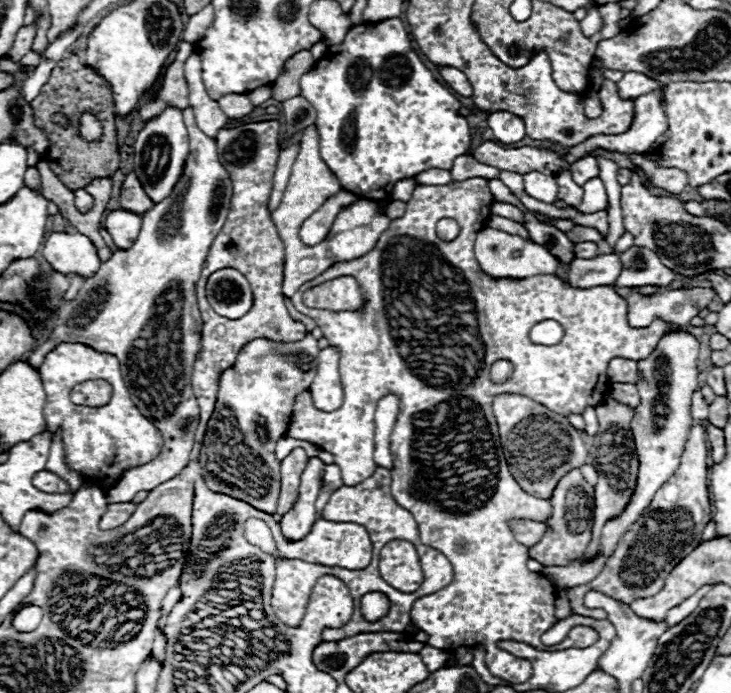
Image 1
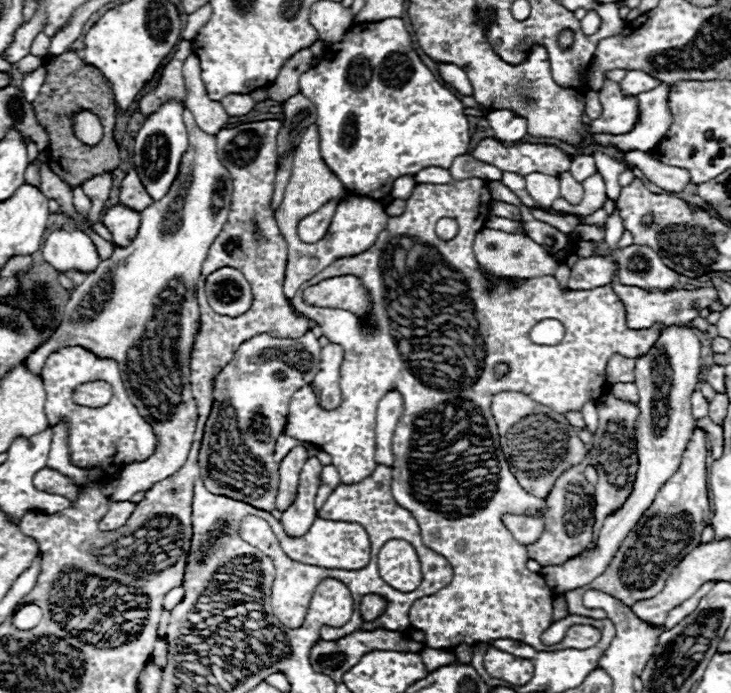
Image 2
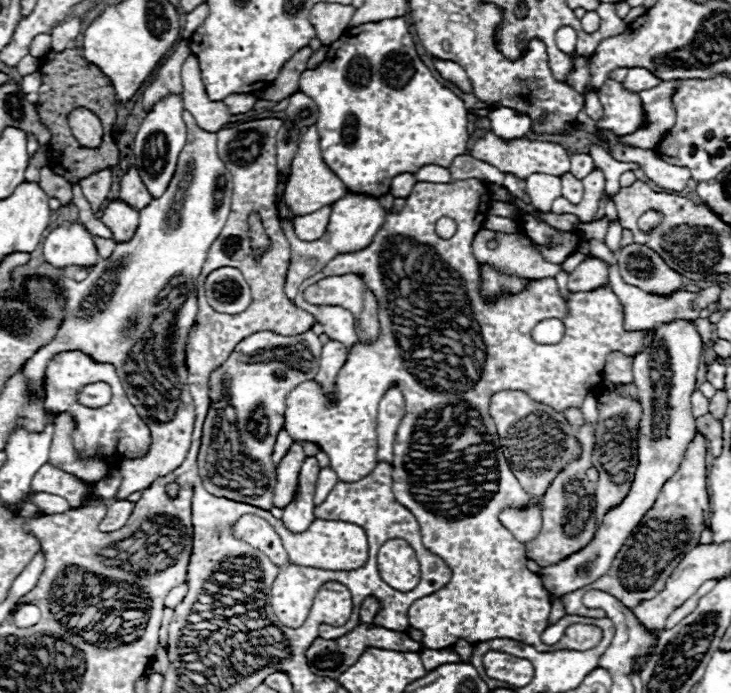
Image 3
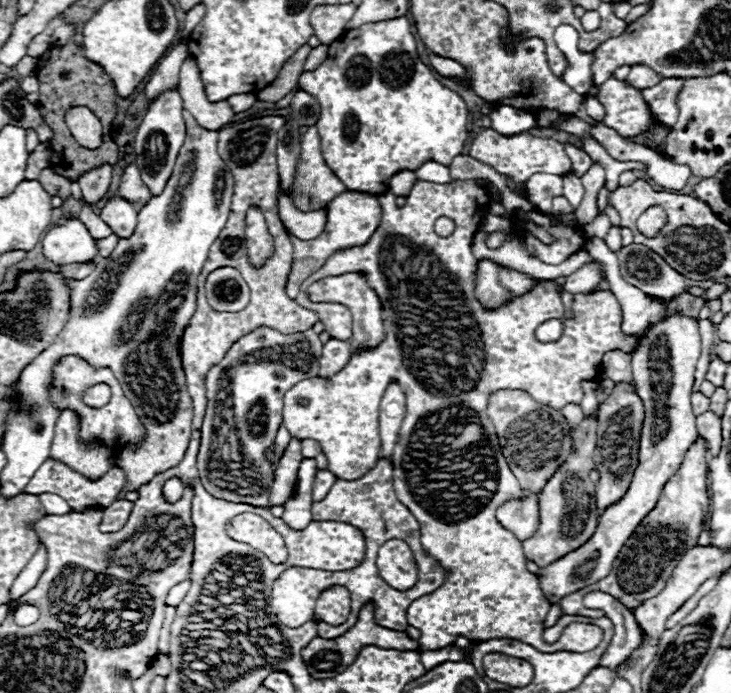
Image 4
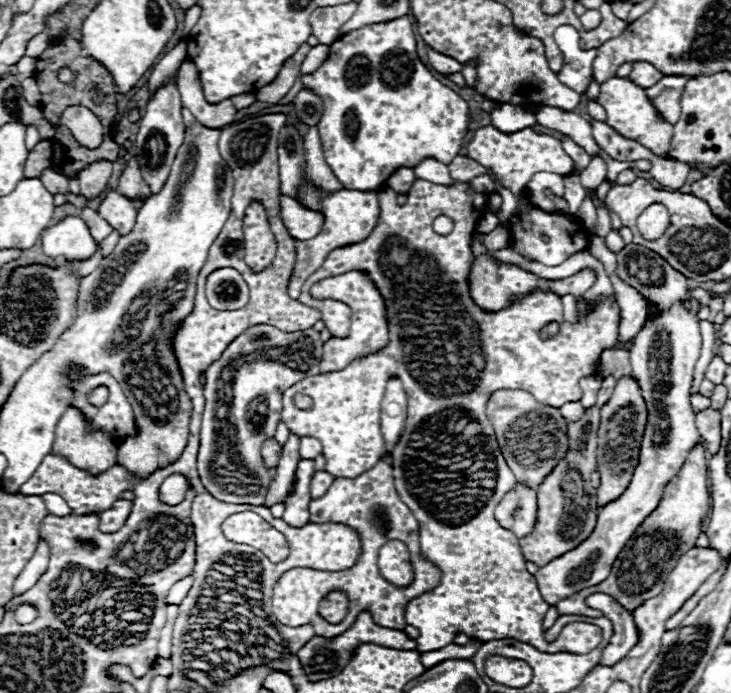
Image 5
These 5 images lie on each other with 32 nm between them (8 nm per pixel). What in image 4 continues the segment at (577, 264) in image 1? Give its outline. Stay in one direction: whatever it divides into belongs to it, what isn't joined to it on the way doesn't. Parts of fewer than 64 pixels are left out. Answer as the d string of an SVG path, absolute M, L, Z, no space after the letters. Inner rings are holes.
M590 262L584 264L582 268L578 268L572 276L566 278L564 290L570 294L578 294L578 292L590 292L592 288L598 286L598 282L604 276L604 268L600 262Z

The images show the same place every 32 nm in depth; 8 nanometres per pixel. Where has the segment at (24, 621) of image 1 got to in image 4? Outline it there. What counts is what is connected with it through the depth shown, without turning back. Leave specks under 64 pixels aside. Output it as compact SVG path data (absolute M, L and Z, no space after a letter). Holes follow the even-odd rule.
M20 604L16 610L14 610L14 622L18 626L30 626L34 624L36 620L40 618L40 610L32 604Z

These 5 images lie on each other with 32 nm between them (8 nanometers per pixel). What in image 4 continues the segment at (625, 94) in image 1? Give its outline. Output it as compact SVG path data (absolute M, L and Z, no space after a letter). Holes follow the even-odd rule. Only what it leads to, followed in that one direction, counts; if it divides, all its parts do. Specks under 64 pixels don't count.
M634 66L630 68L630 74L626 78L628 86L636 88L636 90L646 90L646 88L652 88L654 84L658 84L658 80L662 80L658 74L650 72L650 68L646 66Z

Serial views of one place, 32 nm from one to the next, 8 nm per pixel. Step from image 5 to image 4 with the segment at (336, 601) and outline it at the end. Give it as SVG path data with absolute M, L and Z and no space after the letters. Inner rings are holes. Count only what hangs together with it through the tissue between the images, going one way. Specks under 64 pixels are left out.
M330 586L318 596L316 602L316 620L338 626L350 614L350 594L342 586Z

